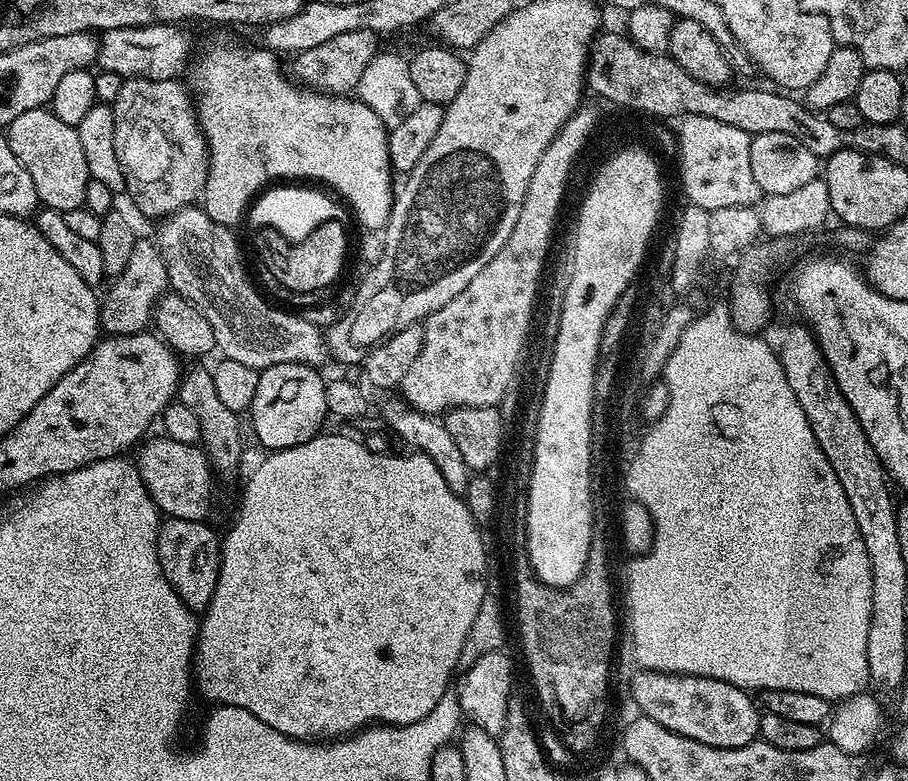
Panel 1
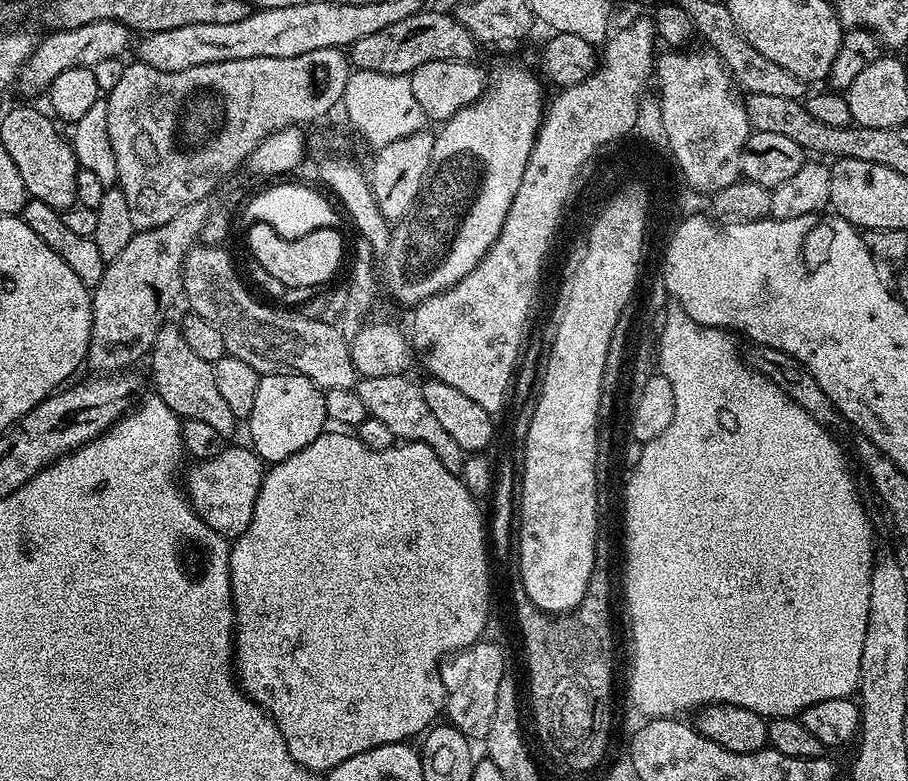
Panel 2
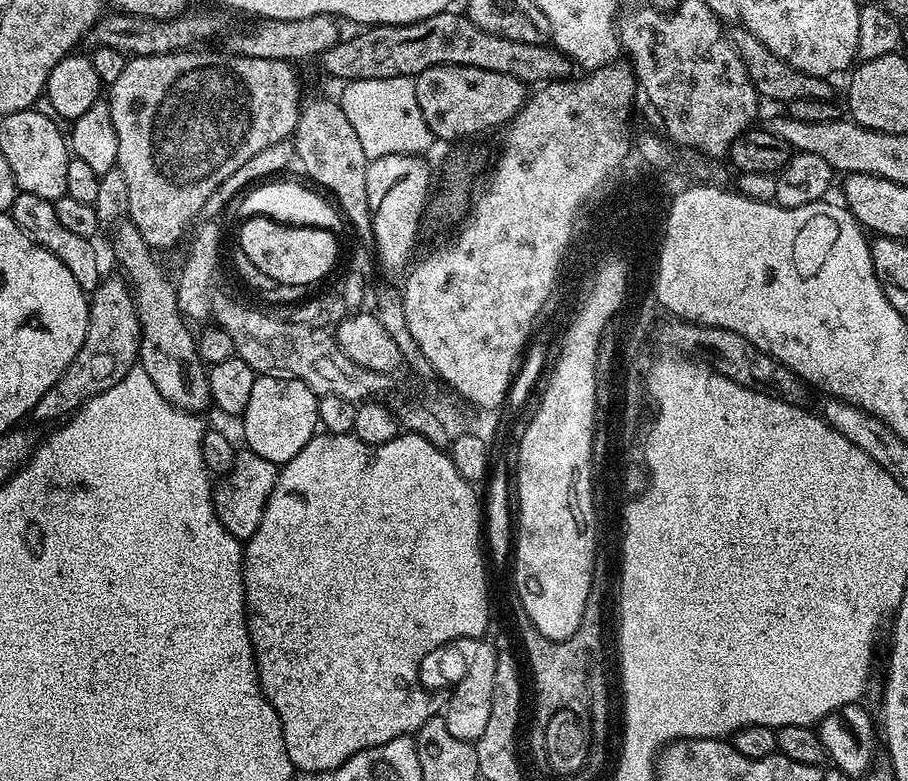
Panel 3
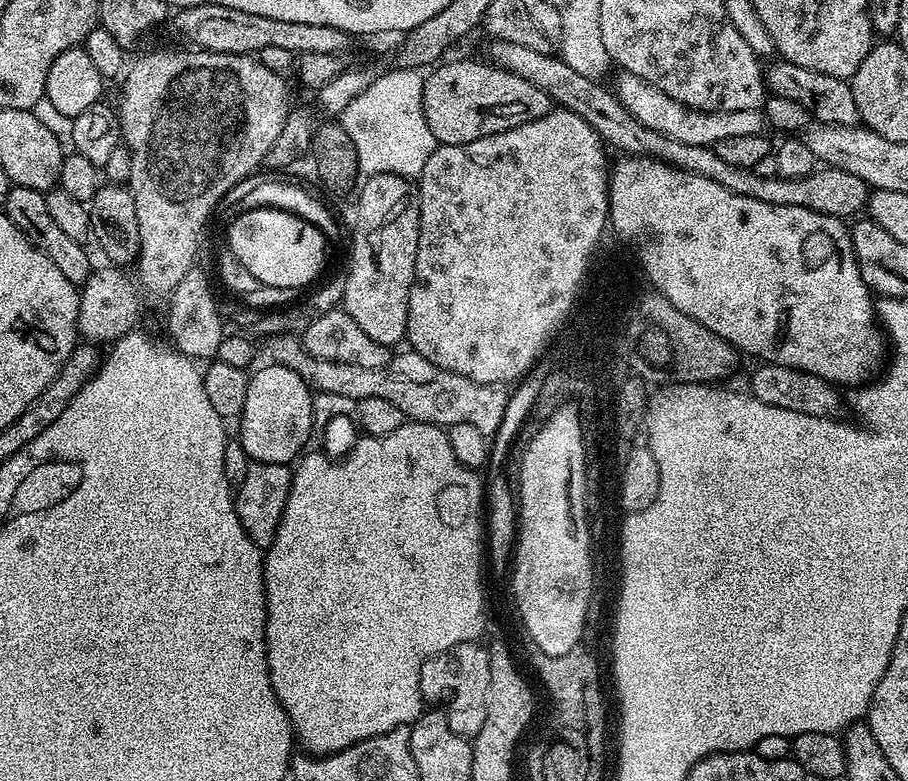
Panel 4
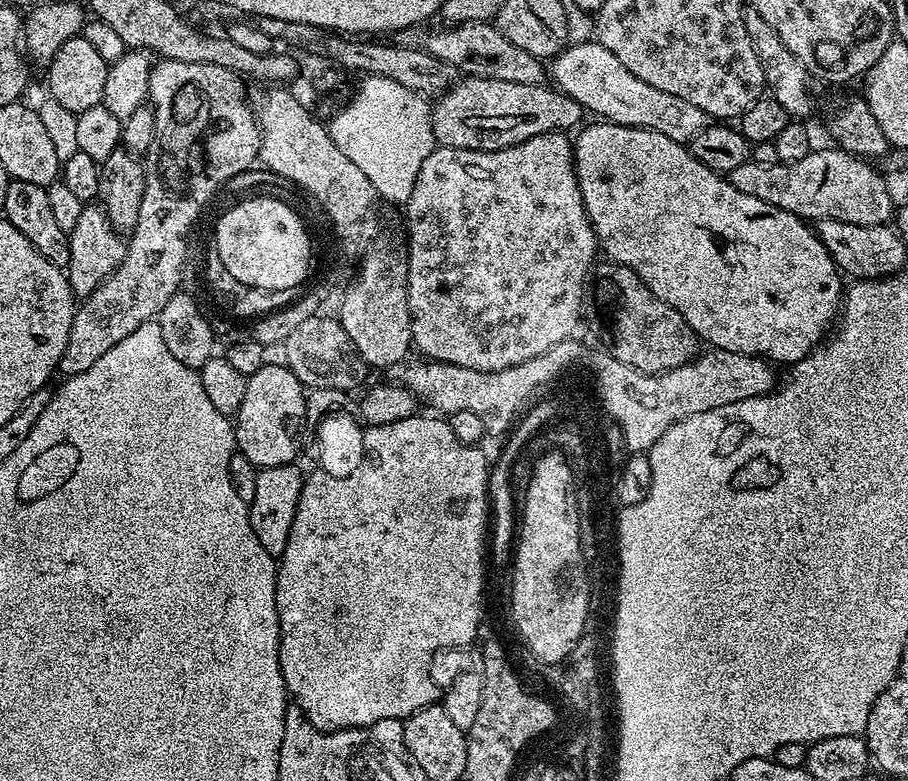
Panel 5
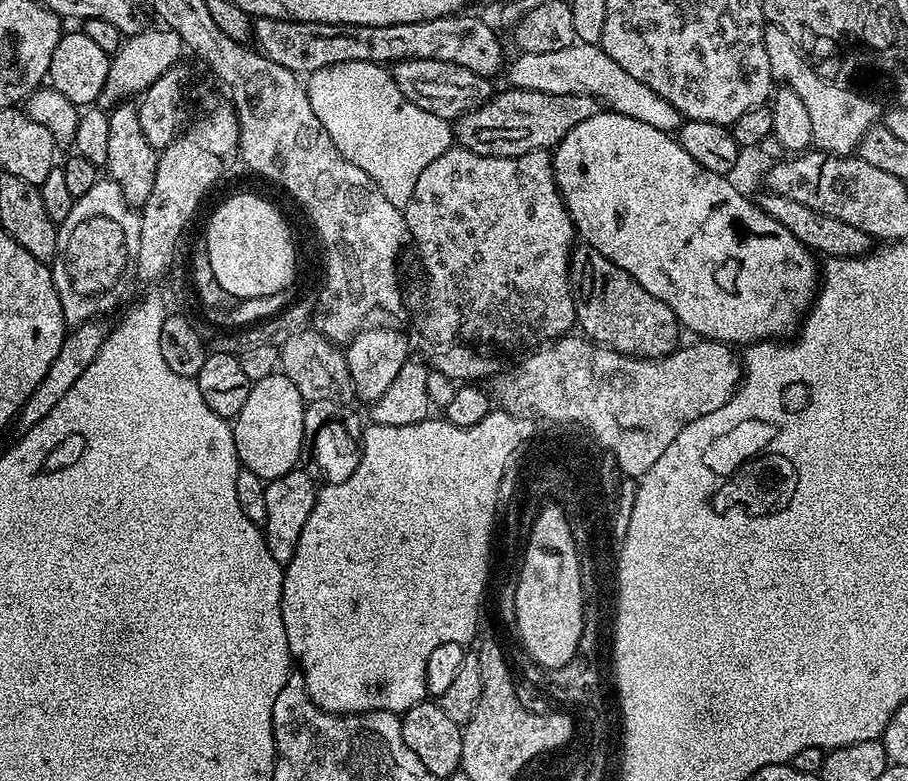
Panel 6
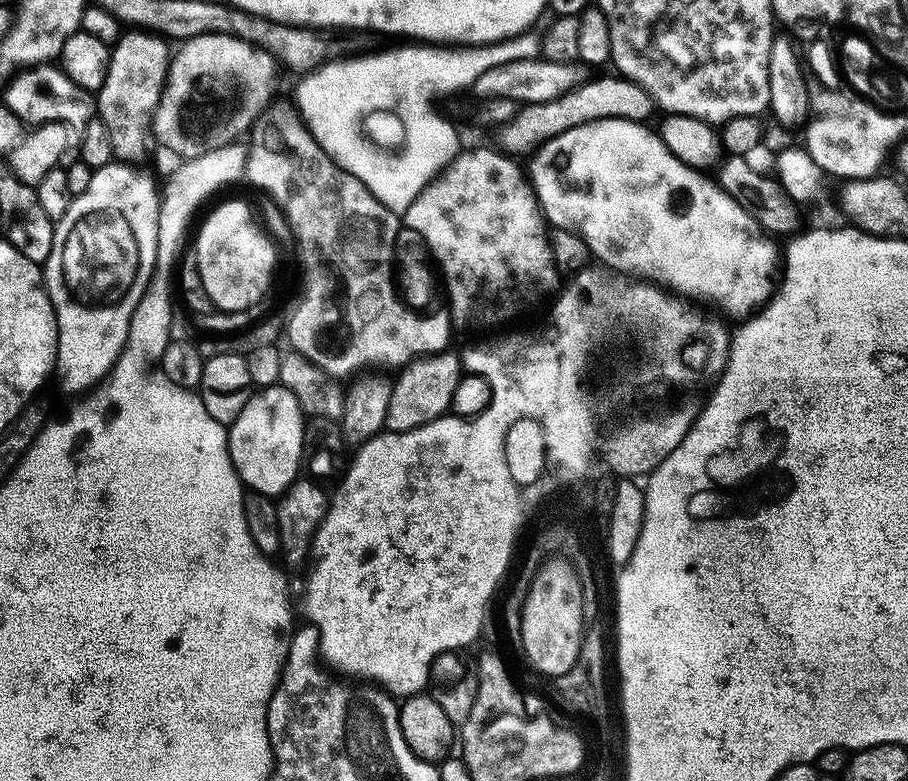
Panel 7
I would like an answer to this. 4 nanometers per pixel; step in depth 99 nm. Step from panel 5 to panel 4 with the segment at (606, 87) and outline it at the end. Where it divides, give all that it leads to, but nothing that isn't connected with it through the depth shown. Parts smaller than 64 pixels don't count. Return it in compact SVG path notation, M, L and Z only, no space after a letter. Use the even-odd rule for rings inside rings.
M627 74L621 77L618 95L622 106L626 106L626 110L630 110L630 114L642 122L642 126L650 126L650 130L658 130L658 134L666 134L666 138L678 138L678 142L690 142L690 146L715 146L722 142L722 138L743 138L745 134L765 135L769 127L768 119L760 108L737 112L699 112L697 108L688 108L670 98L642 78Z

